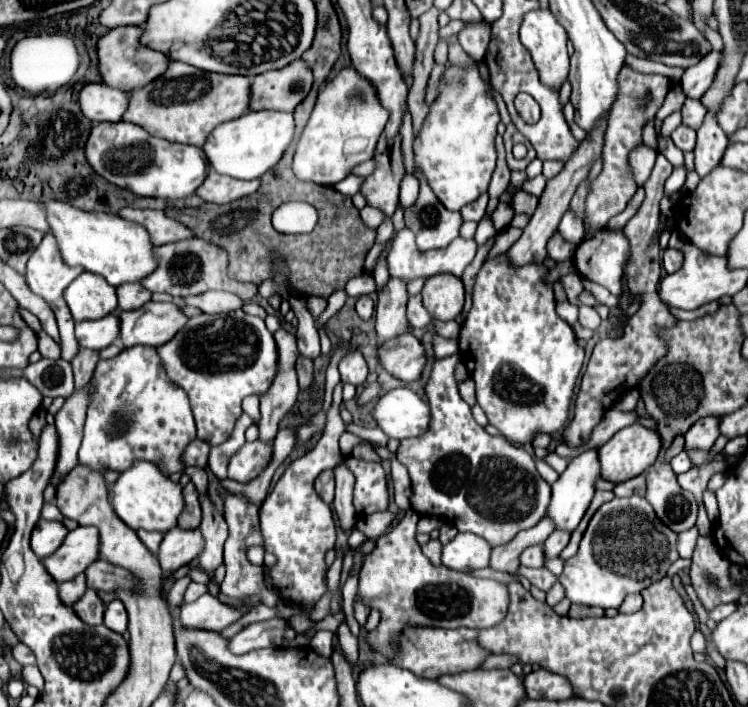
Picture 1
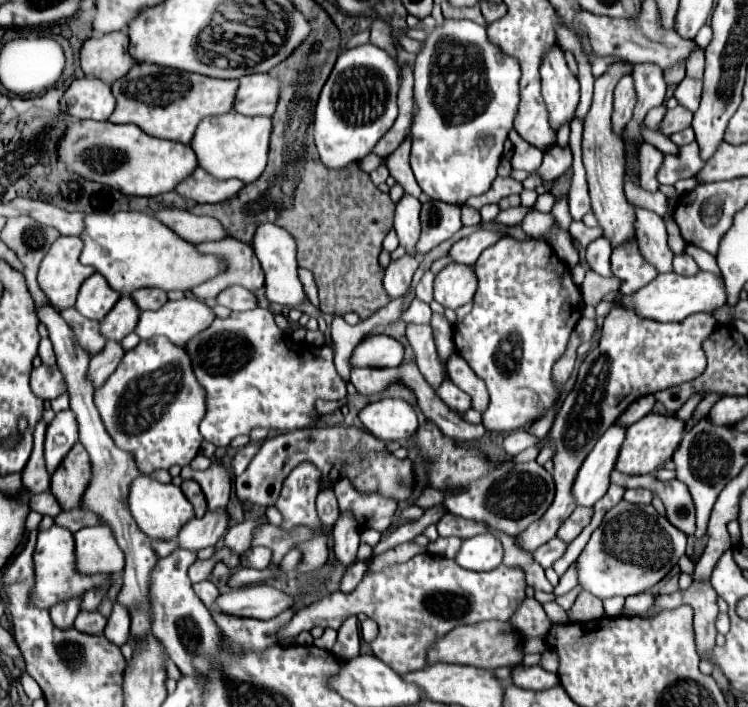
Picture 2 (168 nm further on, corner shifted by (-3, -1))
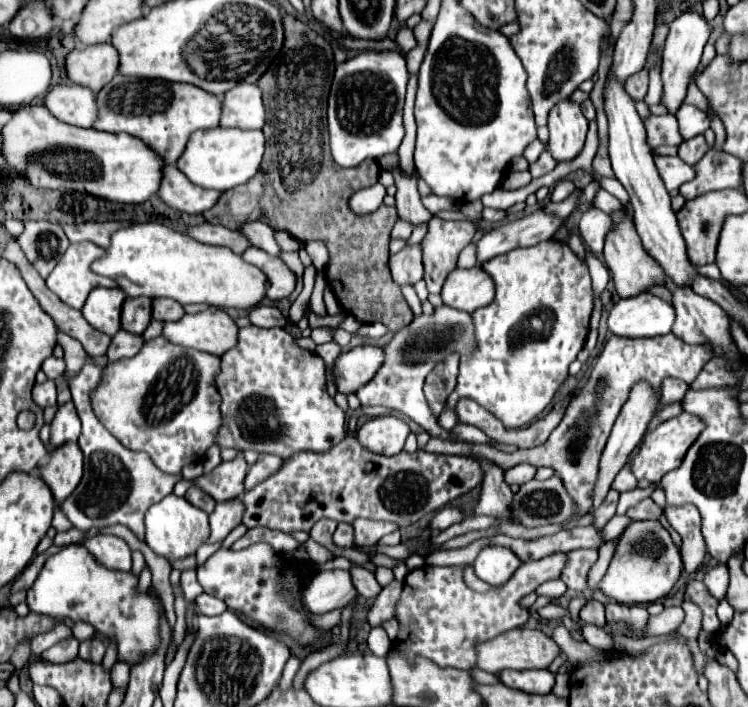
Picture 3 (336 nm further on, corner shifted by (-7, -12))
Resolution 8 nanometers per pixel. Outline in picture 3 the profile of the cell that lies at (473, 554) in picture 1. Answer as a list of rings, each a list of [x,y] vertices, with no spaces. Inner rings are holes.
[[[487,546],[477,554],[473,562],[475,574],[491,586],[505,584],[519,566],[521,560],[505,546]]]

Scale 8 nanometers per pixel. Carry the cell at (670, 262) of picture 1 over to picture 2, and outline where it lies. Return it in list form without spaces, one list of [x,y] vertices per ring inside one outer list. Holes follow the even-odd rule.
[[[675,255],[673,267],[675,267],[675,273],[679,273],[679,275],[699,273],[699,267],[697,267],[697,263],[693,261],[691,255]]]

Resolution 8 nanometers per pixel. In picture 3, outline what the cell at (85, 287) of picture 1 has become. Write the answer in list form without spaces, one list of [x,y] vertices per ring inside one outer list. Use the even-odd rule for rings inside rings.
[[[95,288],[91,290],[81,312],[93,328],[113,336],[121,328],[119,318],[123,300],[125,296],[123,292],[119,292],[119,288]]]

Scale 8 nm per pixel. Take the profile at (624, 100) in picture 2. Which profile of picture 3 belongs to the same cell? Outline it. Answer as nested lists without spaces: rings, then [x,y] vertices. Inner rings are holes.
[[[639,72],[639,76],[631,76],[625,84],[625,92],[631,96],[633,102],[641,102],[647,96],[647,72]]]

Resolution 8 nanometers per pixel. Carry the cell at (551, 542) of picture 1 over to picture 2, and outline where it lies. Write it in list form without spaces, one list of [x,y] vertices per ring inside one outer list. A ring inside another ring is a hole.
[[[577,507],[573,511],[573,515],[561,525],[559,529],[559,539],[563,539],[565,543],[571,543],[591,521],[591,513],[593,513],[593,507]]]

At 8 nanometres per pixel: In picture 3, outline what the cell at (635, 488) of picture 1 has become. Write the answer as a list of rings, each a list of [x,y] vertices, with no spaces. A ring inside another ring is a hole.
[[[645,498],[641,500],[637,506],[629,508],[627,510],[627,516],[631,520],[647,520],[647,518],[653,518],[653,520],[659,520],[663,516],[663,510],[651,500],[651,498]]]

